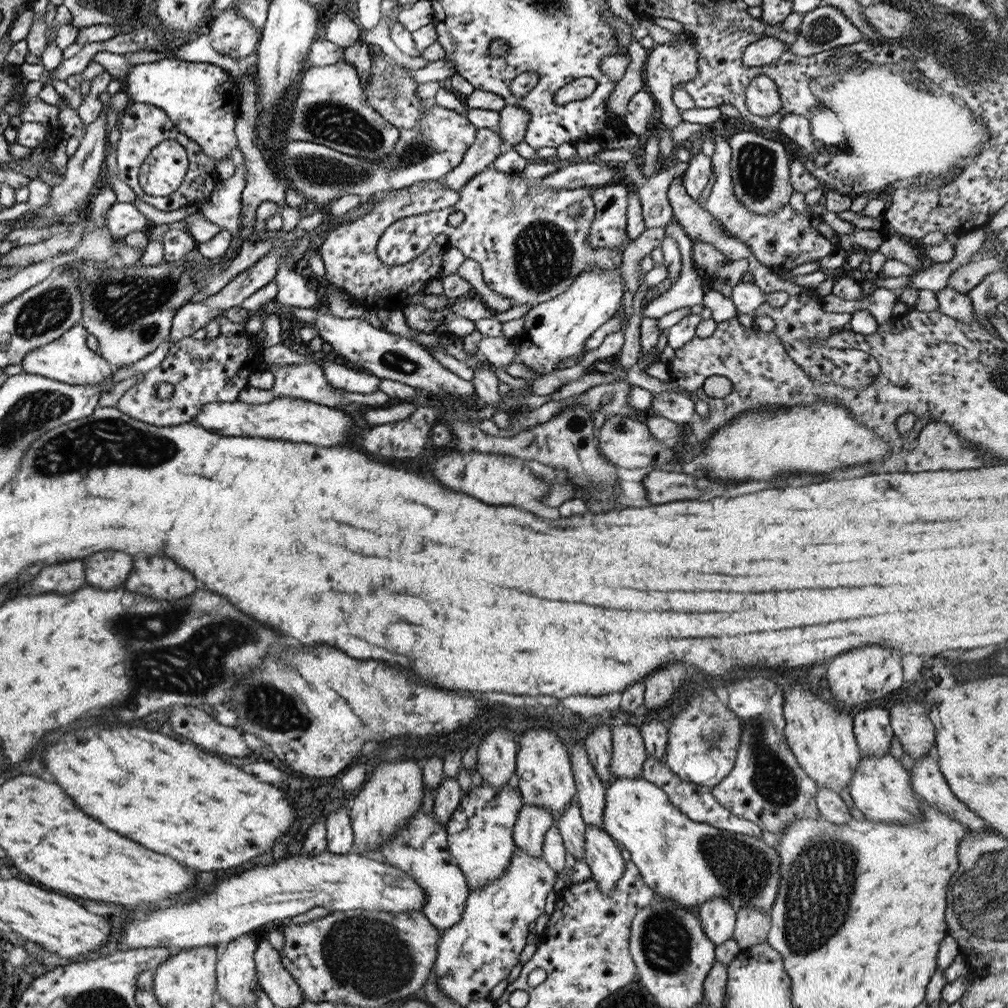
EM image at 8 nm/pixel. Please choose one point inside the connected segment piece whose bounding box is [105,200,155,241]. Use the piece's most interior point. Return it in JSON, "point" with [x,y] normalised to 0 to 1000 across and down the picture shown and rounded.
{"point":[122,216]}

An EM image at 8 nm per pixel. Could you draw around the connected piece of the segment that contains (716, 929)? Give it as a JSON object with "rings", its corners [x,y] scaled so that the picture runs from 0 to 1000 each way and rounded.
{"rings":[[[707,890],[692,899],[695,921],[708,938],[726,929],[730,905],[725,901],[723,891]]]}

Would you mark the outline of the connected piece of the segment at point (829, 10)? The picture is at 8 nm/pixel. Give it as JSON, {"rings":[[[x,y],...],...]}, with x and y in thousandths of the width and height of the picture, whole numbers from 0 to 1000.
{"rings":[[[813,4],[797,13],[797,19],[790,30],[790,39],[784,51],[794,57],[802,57],[828,46],[852,42],[855,34],[829,7]]]}

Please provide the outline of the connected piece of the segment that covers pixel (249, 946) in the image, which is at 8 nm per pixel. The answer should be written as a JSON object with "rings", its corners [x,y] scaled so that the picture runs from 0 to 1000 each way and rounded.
{"rings":[[[243,927],[221,937],[221,944],[214,952],[213,989],[225,993],[229,998],[253,995],[254,972],[252,927]]]}

